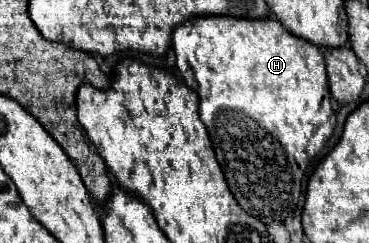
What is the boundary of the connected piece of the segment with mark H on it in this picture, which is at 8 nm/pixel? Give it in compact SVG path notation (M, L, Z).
M192 16L178 24L172 34L176 66L182 80L200 98L200 118L210 134L232 196L244 212L264 224L284 222L300 202L306 166L322 150L336 124L322 50L308 44L308 40L292 36L274 16L262 20Z

